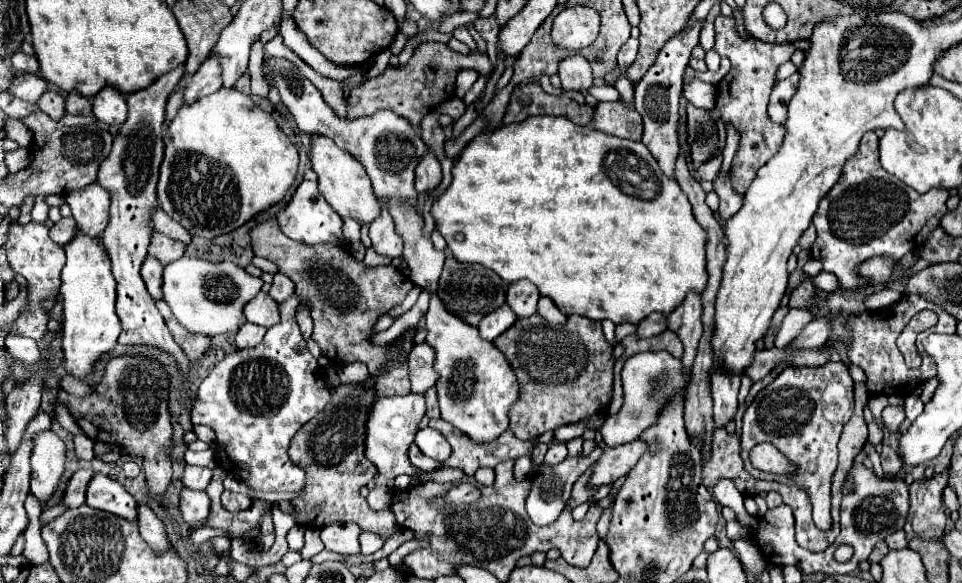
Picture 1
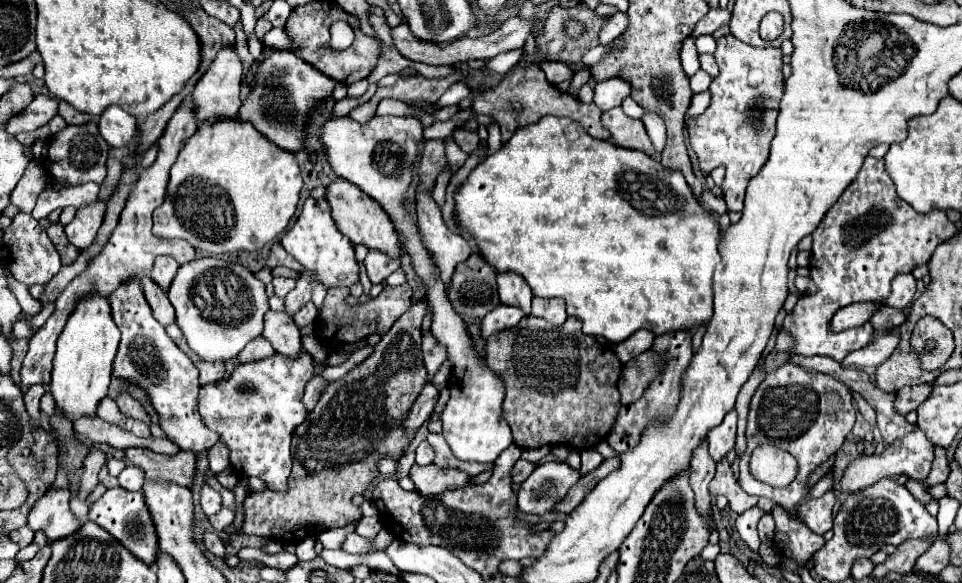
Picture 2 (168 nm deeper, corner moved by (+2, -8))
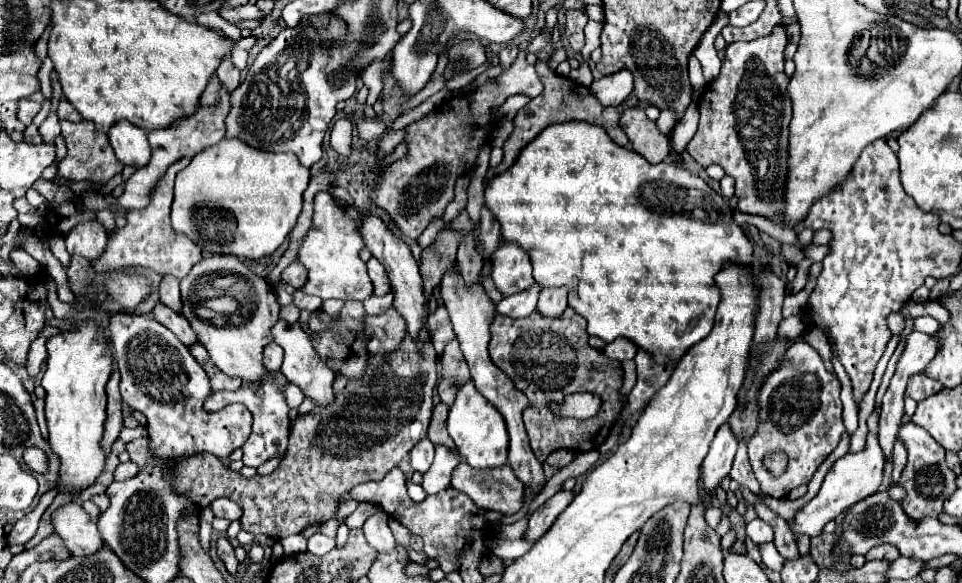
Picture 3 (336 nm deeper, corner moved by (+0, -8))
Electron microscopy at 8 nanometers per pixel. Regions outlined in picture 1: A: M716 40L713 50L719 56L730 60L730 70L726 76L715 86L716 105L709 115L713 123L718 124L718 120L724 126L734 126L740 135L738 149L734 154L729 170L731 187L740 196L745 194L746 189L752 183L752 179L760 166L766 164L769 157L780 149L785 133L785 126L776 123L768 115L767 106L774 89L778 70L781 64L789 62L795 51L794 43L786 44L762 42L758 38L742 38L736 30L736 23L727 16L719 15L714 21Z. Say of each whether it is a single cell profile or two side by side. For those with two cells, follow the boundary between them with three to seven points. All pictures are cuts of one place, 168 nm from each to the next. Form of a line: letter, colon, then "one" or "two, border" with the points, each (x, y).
A: one

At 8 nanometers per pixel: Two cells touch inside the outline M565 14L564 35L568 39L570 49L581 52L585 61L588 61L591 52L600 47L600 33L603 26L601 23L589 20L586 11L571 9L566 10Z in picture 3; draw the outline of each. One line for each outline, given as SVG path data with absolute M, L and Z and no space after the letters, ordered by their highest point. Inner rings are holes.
M577 9L566 10L565 14L564 35L568 39L570 49L580 53L585 44L584 28L589 18L586 15L586 11L581 12Z
M589 20L584 28L585 44L582 47L581 55L588 61L590 59L590 54L593 50L597 50L600 47L600 33L603 26L601 23Z

